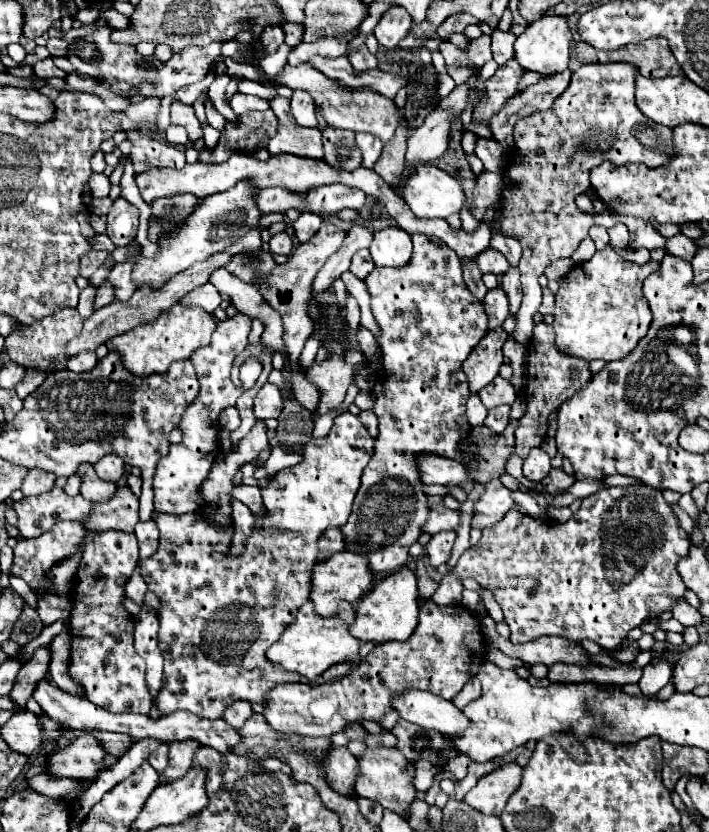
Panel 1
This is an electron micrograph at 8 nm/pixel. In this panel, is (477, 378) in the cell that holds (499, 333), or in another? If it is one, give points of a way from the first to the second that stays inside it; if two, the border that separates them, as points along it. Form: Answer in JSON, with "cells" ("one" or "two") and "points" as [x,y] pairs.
{"cells":"one","points":[[490,356]]}

